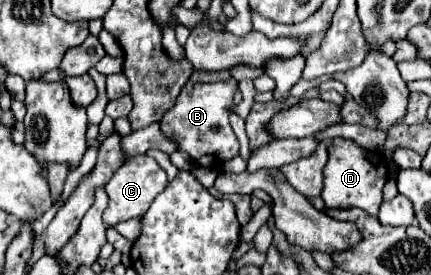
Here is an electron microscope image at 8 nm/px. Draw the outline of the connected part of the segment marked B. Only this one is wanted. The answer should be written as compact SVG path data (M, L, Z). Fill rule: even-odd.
M234 79L226 83L192 83L188 81L172 111L162 117L164 133L178 143L178 149L188 153L196 163L224 163L238 155L240 143L230 127L228 115L232 111L232 97L238 89Z

